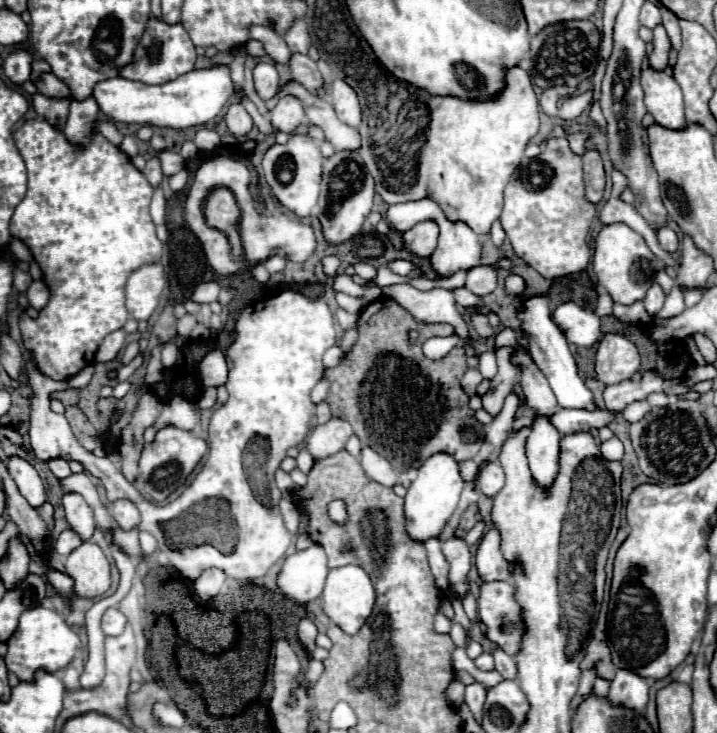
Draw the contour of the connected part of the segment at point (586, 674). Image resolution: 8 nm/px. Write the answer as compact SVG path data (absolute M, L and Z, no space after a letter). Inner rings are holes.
M592 666L592 668L586 668L586 670L582 672L582 678L580 678L578 694L576 694L574 700L572 700L572 708L576 708L586 694L590 694L590 688L594 686L594 680L596 680L596 668L594 668L594 666Z

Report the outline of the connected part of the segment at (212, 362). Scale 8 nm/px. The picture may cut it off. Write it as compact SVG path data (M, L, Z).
M220 350L208 352L200 362L200 378L204 386L222 386L228 380L228 366L226 358Z

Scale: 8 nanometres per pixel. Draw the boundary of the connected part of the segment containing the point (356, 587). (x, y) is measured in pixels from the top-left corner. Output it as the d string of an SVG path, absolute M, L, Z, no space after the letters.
M348 564L332 568L328 572L326 588L322 592L322 602L324 602L324 612L332 622L336 622L346 634L356 634L362 628L364 620L372 614L372 608L376 604L376 588L362 566Z

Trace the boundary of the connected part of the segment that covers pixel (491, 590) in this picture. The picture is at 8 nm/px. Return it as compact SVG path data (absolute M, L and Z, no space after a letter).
M510 580L480 584L478 618L488 626L488 638L494 644L510 656L518 654L524 622L520 618L520 606L514 600L514 584Z

